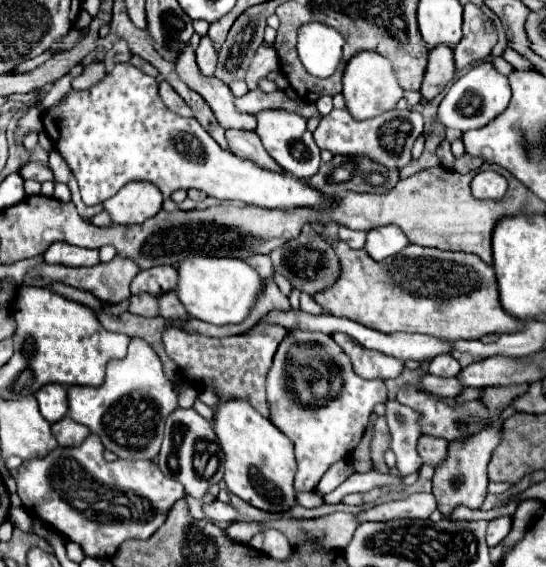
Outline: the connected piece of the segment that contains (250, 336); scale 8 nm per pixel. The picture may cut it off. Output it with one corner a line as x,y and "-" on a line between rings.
169,320
163,328
163,346
167,356
177,364
177,368
181,370
181,374
187,380
199,380
201,386
207,386
211,390
215,390
215,394
219,396
219,402
227,402
227,400
247,400
259,414
263,414
265,418
269,418
269,404
267,404
267,396
265,396
265,378
267,372
271,370
271,362
275,356
275,350
279,346
279,342
285,338
285,328
279,324
257,324
255,328
251,328
245,334
239,336
229,336
229,338
209,338
203,334
189,334
185,330
185,320

